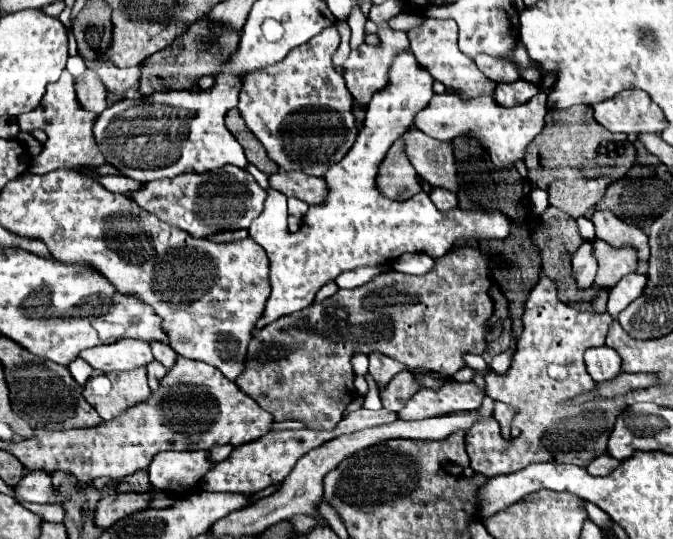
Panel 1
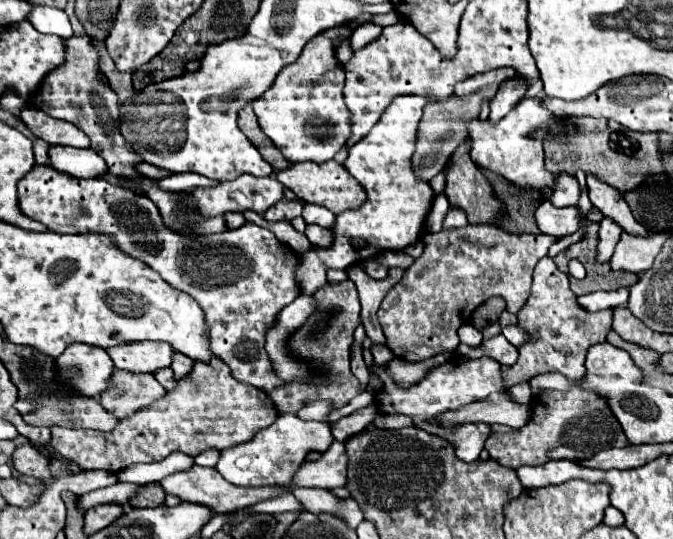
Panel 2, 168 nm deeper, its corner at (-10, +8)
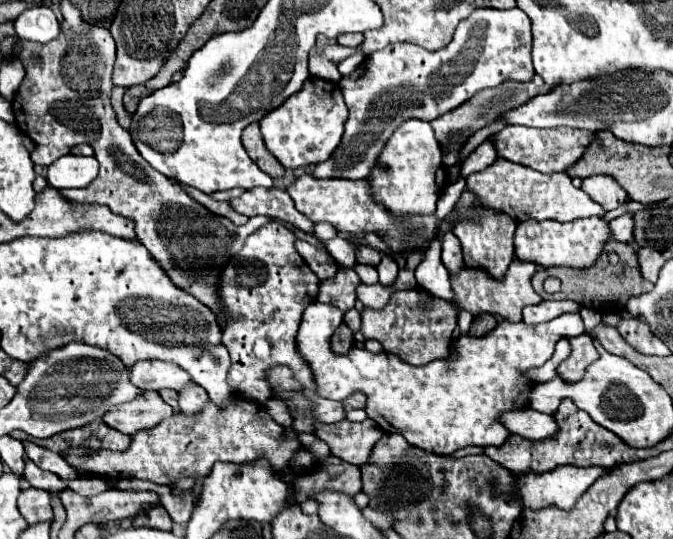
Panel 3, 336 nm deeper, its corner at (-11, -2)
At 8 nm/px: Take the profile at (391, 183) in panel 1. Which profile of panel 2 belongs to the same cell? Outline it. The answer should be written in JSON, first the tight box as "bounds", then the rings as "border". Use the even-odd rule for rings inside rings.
{"bounds":[414,84,500,180],"border":[[[490,84],[486,88],[480,88],[478,92],[472,92],[470,96],[450,96],[442,102],[434,102],[434,104],[426,104],[424,108],[424,118],[420,122],[420,132],[418,132],[418,142],[416,142],[416,152],[414,152],[414,172],[424,178],[430,180],[434,178],[444,164],[448,162],[448,158],[454,154],[454,150],[468,140],[468,128],[466,128],[466,120],[474,120],[480,116],[482,112],[482,102],[492,100],[498,92],[500,84]]]}

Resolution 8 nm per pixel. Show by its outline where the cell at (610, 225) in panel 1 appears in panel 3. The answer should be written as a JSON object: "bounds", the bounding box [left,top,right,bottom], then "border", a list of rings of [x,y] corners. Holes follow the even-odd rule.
{"bounds":[581,174,627,210],"border":[[[603,174],[585,178],[581,190],[587,192],[605,210],[615,210],[617,206],[621,206],[627,200],[627,192],[613,178],[607,178]]]}

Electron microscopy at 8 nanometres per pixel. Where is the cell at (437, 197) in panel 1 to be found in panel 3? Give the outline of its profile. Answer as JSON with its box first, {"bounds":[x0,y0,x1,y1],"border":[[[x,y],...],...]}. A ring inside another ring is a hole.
{"bounds":[441,232,463,272],"border":[[[445,232],[443,234],[443,254],[441,254],[443,264],[447,266],[447,270],[455,272],[463,266],[463,254],[461,254],[461,242],[453,232]]]}

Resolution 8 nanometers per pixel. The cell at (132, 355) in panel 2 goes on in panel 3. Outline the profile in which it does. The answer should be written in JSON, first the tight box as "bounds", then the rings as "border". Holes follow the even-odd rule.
{"bounds":[131,360,191,390],"border":[[[141,360],[135,362],[131,368],[131,384],[135,384],[141,390],[181,390],[187,382],[191,382],[189,374],[175,366],[173,362],[163,360]]]}

